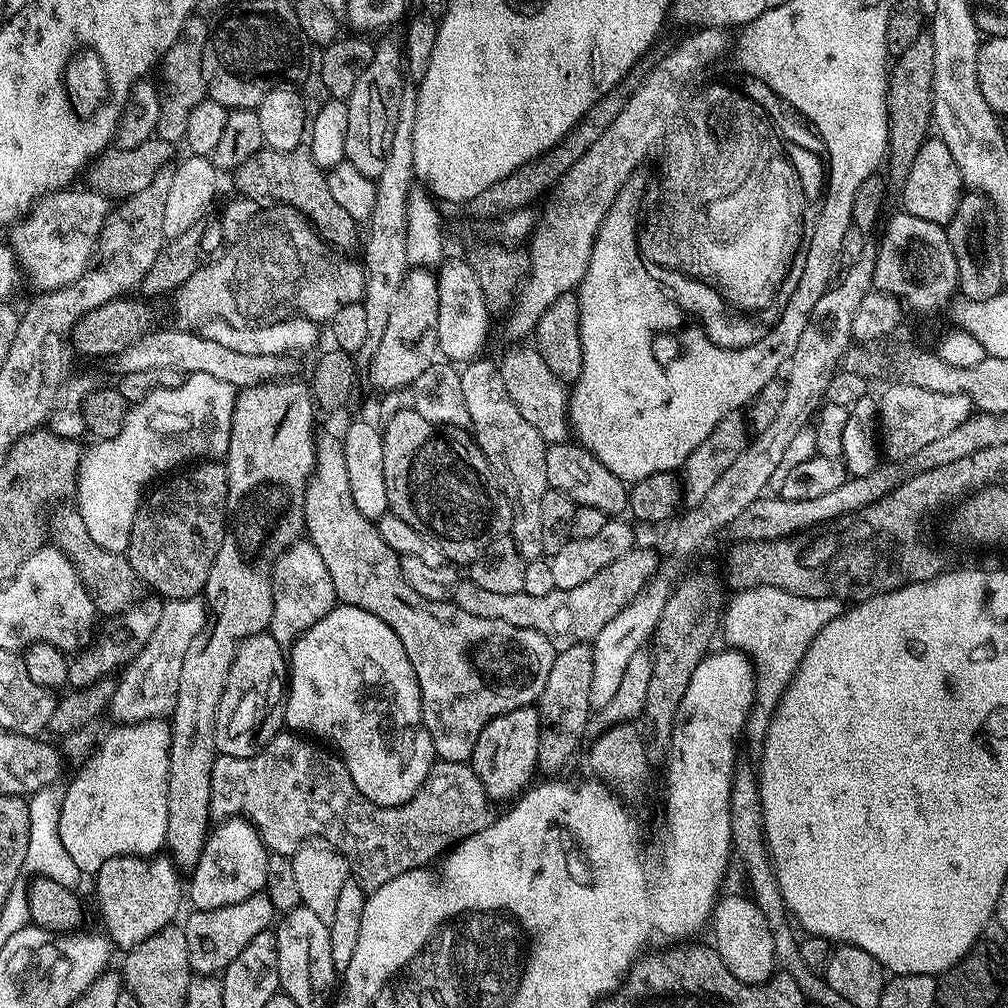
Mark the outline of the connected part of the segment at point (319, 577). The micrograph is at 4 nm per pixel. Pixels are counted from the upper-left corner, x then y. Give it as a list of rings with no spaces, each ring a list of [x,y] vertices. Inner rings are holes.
[[[301,538],[281,552],[272,568],[272,597],[274,610],[268,628],[275,640],[285,646],[292,645],[297,636],[336,607],[338,601],[334,582],[330,582],[330,570],[326,570],[326,562],[322,562],[322,554],[318,554],[311,540]]]

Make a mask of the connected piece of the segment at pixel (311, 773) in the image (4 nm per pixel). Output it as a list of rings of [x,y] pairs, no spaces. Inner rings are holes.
[[[282,730],[273,740],[271,740],[265,748],[261,748],[258,754],[254,754],[250,758],[234,758],[233,756],[217,755],[214,766],[212,767],[212,777],[210,778],[210,810],[212,816],[217,821],[231,820],[233,818],[243,818],[249,820],[258,830],[258,834],[262,838],[262,842],[268,848],[269,853],[277,852],[283,856],[291,857],[292,853],[300,847],[301,844],[311,841],[315,838],[317,841],[323,842],[327,847],[335,848],[337,852],[344,855],[351,875],[357,884],[360,884],[365,890],[380,888],[386,882],[390,882],[394,878],[398,878],[398,874],[406,874],[415,868],[423,868],[431,865],[432,859],[443,857],[445,853],[456,847],[460,841],[470,838],[479,832],[486,832],[488,825],[494,820],[493,801],[488,799],[486,790],[482,786],[482,782],[478,778],[478,774],[474,774],[471,763],[465,762],[446,762],[437,759],[433,763],[432,769],[426,774],[426,778],[422,782],[422,786],[412,798],[406,802],[402,802],[398,806],[378,806],[374,802],[370,802],[370,798],[366,798],[358,790],[358,786],[354,786],[354,778],[350,778],[350,770],[346,770],[344,761],[339,755],[333,754],[327,747],[321,746],[319,743],[313,742],[311,739],[305,738],[303,735],[297,734],[292,730]]]

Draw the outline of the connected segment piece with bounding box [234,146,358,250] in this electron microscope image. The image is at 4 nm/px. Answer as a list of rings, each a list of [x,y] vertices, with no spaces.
[[[301,146],[294,150],[270,150],[263,147],[255,152],[242,166],[234,169],[236,188],[241,197],[252,199],[258,205],[287,204],[296,208],[313,225],[325,244],[336,250],[348,250],[356,240],[358,222],[334,202],[330,194],[325,169],[314,162],[311,151]]]

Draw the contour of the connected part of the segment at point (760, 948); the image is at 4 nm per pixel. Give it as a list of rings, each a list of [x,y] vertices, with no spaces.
[[[721,895],[712,910],[710,933],[716,941],[714,947],[722,962],[726,962],[726,970],[734,974],[744,984],[764,984],[777,971],[774,936],[767,925],[763,910],[756,905],[751,895]]]

